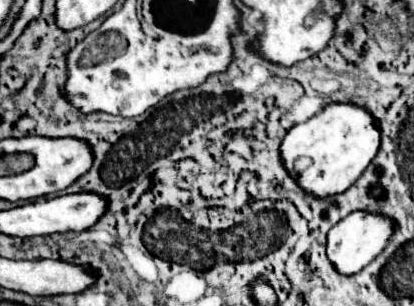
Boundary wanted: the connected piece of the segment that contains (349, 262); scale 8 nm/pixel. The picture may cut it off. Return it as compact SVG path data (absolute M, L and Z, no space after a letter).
M353 211L329 231L327 255L339 273L353 275L353 273L361 271L365 265L369 265L387 247L391 235L395 233L395 227L397 227L397 223L387 215L379 215L379 213L371 213L371 211Z

